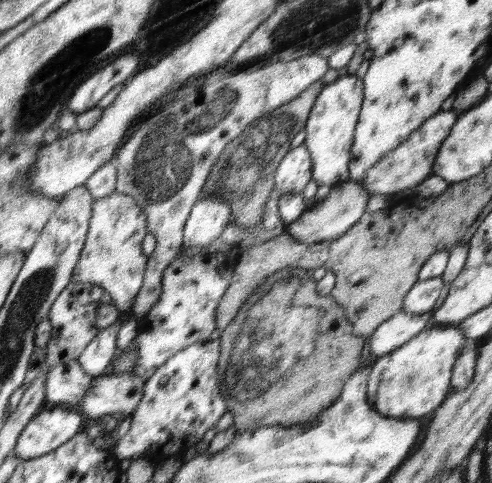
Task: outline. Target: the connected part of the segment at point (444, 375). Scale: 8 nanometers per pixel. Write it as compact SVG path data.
M429 326L396 350L374 361L367 380L367 401L372 410L389 418L427 418L443 404L454 366L468 342L464 327Z

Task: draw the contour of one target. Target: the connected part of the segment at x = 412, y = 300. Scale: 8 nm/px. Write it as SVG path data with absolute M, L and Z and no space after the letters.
M442 276L419 281L407 294L402 310L411 315L432 311L440 292L442 292Z

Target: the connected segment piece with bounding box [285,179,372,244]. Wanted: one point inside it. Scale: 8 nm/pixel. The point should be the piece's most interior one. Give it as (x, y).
(345, 206)

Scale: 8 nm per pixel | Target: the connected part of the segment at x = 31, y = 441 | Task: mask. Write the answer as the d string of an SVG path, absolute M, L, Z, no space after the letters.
M46 407L20 432L13 456L27 461L51 453L79 434L80 420L78 412Z

